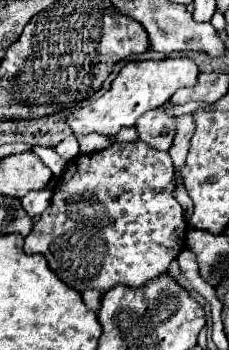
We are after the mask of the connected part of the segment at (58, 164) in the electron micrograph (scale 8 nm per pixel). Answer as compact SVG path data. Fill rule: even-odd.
M36 145L36 147L32 147L32 153L36 153L34 149L38 151L38 157L50 167L50 171L54 173L54 177L60 177L60 175L64 173L64 167L66 167L68 161L62 159L52 147L38 147L38 145Z

